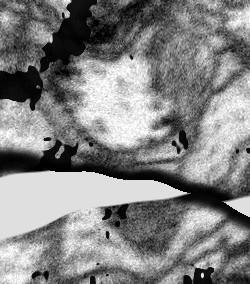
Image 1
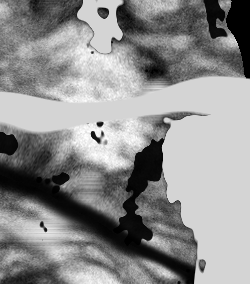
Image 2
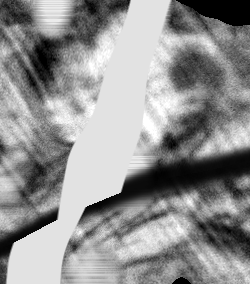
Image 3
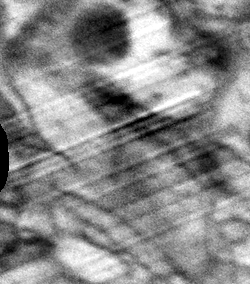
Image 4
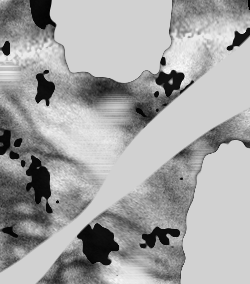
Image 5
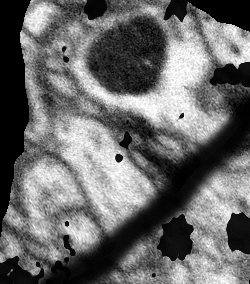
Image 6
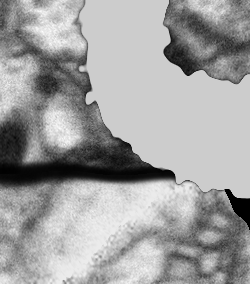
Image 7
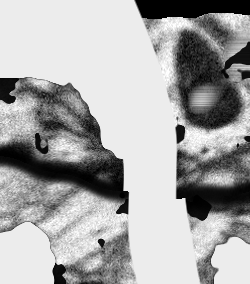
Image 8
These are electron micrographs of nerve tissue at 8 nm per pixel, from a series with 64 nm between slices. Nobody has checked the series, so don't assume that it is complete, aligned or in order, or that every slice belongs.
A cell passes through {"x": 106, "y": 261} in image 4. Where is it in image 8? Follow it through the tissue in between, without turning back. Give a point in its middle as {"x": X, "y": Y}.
{"x": 211, "y": 229}

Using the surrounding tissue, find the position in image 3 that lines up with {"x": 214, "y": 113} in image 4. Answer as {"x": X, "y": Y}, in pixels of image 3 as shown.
{"x": 38, "y": 133}

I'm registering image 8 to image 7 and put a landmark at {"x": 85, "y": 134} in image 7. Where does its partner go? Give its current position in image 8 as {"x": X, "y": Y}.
{"x": 93, "y": 153}

